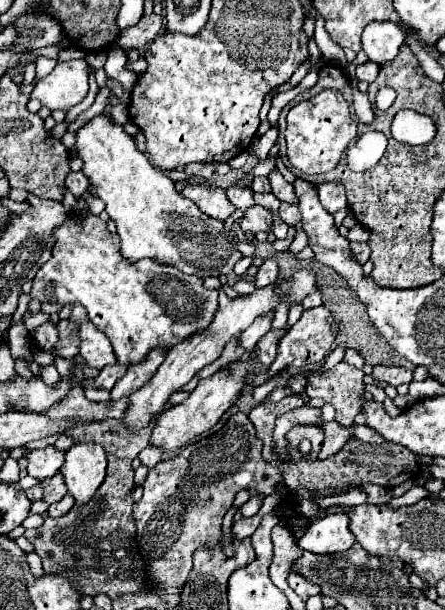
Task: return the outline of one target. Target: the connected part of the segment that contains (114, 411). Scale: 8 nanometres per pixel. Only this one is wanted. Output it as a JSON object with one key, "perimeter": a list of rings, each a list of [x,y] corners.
{"perimeter":[[[74,387],[70,391],[70,395],[58,403],[56,407],[48,409],[46,415],[48,417],[56,417],[56,419],[86,419],[86,421],[102,421],[102,419],[122,419],[122,415],[126,415],[126,407],[130,405],[130,399],[118,399],[118,401],[106,401],[106,403],[94,403],[88,401],[84,391],[80,387]]]}

